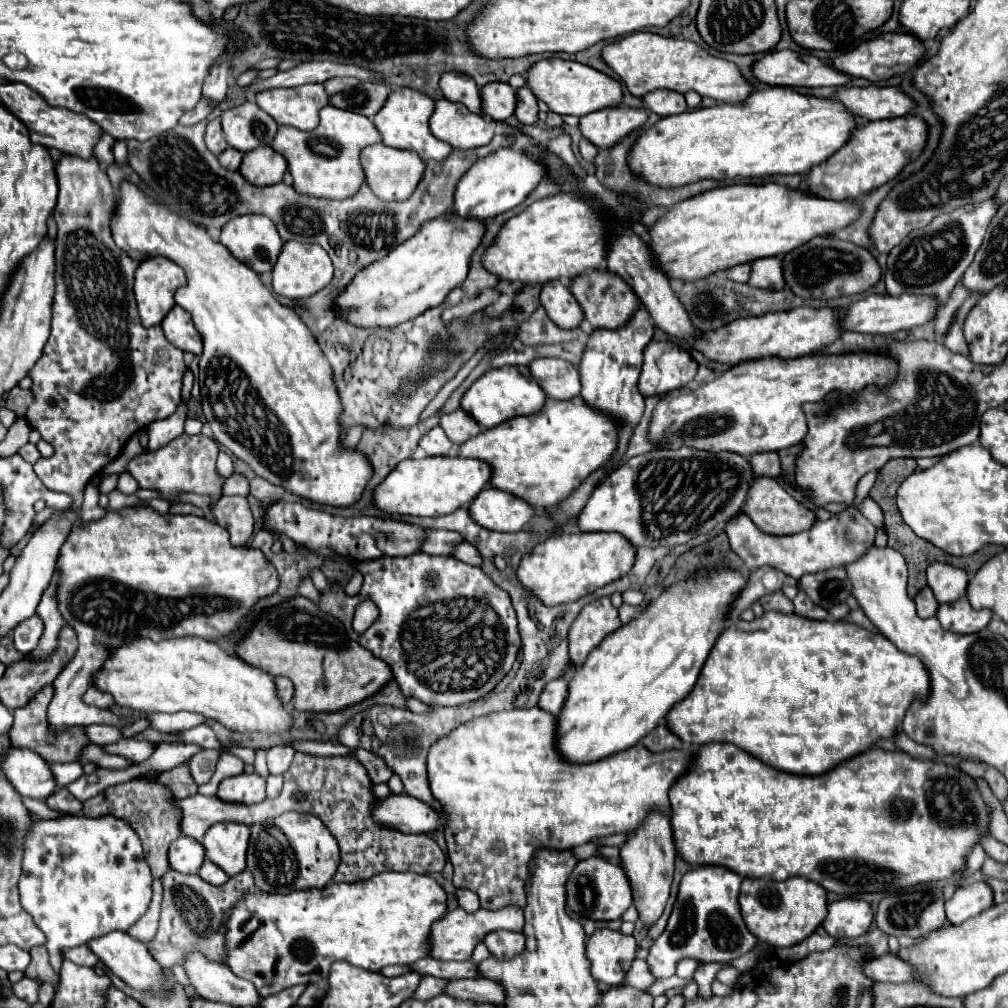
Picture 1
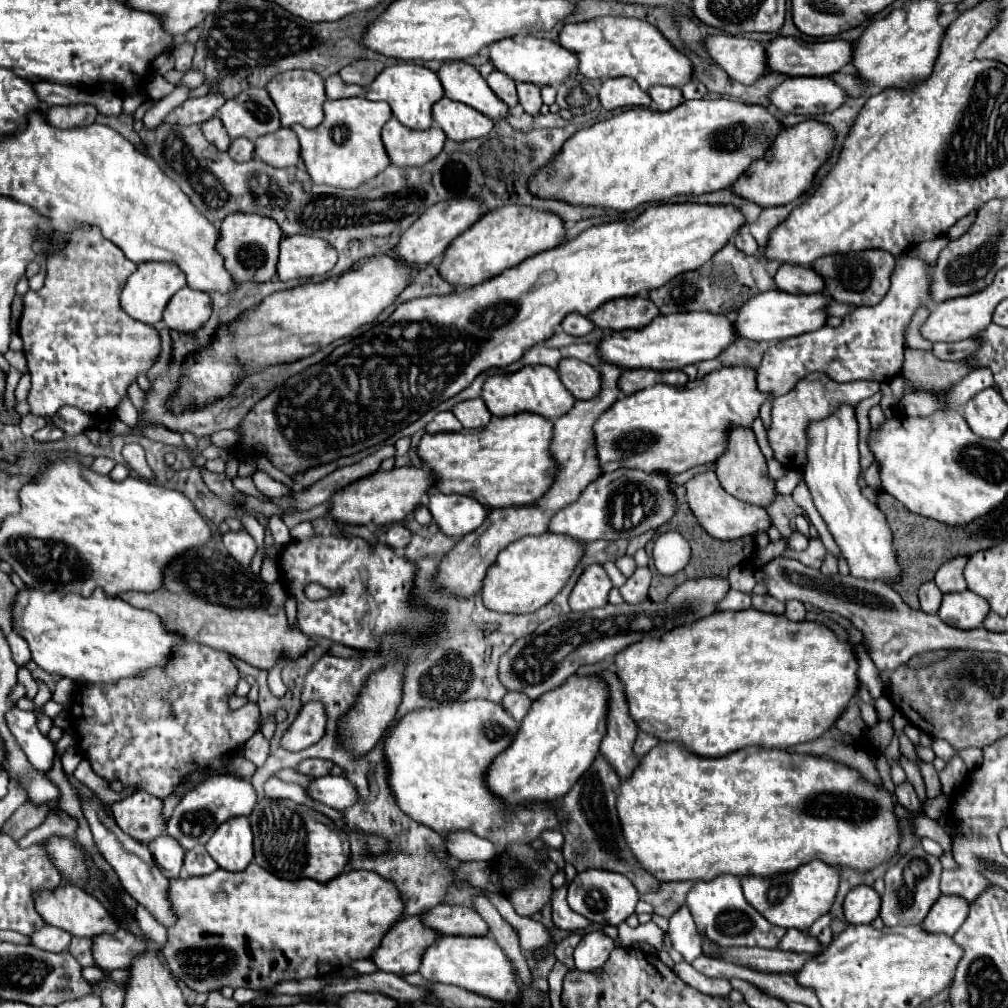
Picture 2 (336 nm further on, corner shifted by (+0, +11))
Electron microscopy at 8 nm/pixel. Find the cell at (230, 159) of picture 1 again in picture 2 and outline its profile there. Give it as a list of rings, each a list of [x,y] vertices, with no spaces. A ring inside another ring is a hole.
[[[234,139],[232,141],[232,145],[230,145],[230,149],[228,149],[228,155],[234,159],[234,161],[238,161],[238,163],[242,163],[242,161],[250,161],[252,157],[254,157],[254,143],[252,141],[246,141],[246,139]]]

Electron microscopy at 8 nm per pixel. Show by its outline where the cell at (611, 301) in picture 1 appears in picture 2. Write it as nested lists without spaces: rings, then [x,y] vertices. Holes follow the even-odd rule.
[[[622,297],[612,299],[602,307],[598,307],[590,315],[590,321],[600,329],[624,331],[624,329],[640,329],[658,315],[660,315],[658,307],[648,297]]]

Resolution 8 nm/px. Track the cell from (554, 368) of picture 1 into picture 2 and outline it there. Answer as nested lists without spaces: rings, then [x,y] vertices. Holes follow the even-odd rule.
[[[566,359],[562,361],[562,365],[558,365],[558,373],[562,383],[566,385],[566,389],[576,397],[576,399],[590,399],[596,397],[600,391],[600,373],[596,367],[586,365],[582,361],[574,361],[574,359]]]

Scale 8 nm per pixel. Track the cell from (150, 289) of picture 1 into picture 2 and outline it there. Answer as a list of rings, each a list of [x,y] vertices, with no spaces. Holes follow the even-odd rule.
[[[160,261],[140,263],[138,269],[126,281],[126,287],[124,287],[122,297],[120,297],[120,307],[136,321],[142,321],[146,325],[158,325],[162,321],[162,313],[164,313],[170,297],[176,291],[180,291],[184,285],[186,285],[186,277],[178,269],[178,265],[160,263]]]

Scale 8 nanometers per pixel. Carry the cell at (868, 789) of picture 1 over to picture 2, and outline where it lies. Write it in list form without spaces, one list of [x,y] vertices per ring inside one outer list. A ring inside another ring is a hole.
[[[658,743],[640,759],[638,767],[632,771],[630,777],[620,779],[616,809],[618,809],[622,833],[626,837],[626,845],[632,851],[632,855],[636,857],[636,861],[640,863],[640,867],[646,869],[660,883],[668,883],[668,881],[710,881],[718,875],[770,877],[774,873],[794,871],[796,867],[800,867],[812,859],[820,859],[828,865],[844,865],[844,867],[852,867],[858,871],[870,871],[872,867],[888,861],[898,849],[900,831],[898,831],[896,817],[892,813],[894,803],[896,803],[894,795],[890,795],[884,787],[880,787],[880,789],[874,787],[856,769],[852,769],[844,763],[836,763],[836,761],[828,761],[828,759],[820,759],[820,757],[812,757],[812,755],[786,753],[782,749],[778,751],[778,749],[760,749],[760,747],[746,747],[742,751],[734,751],[730,755],[718,757],[718,759],[706,759],[706,757],[688,753],[686,749],[682,749],[676,743]]]

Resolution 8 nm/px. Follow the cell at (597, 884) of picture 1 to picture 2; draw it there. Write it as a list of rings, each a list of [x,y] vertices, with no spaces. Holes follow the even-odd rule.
[[[588,869],[586,873],[578,873],[568,889],[570,909],[600,925],[604,925],[604,923],[620,925],[622,921],[626,921],[634,913],[638,899],[640,897],[636,893],[636,887],[632,885],[632,881],[628,877],[624,877],[622,873],[610,873],[610,871],[602,871],[602,869]]]

